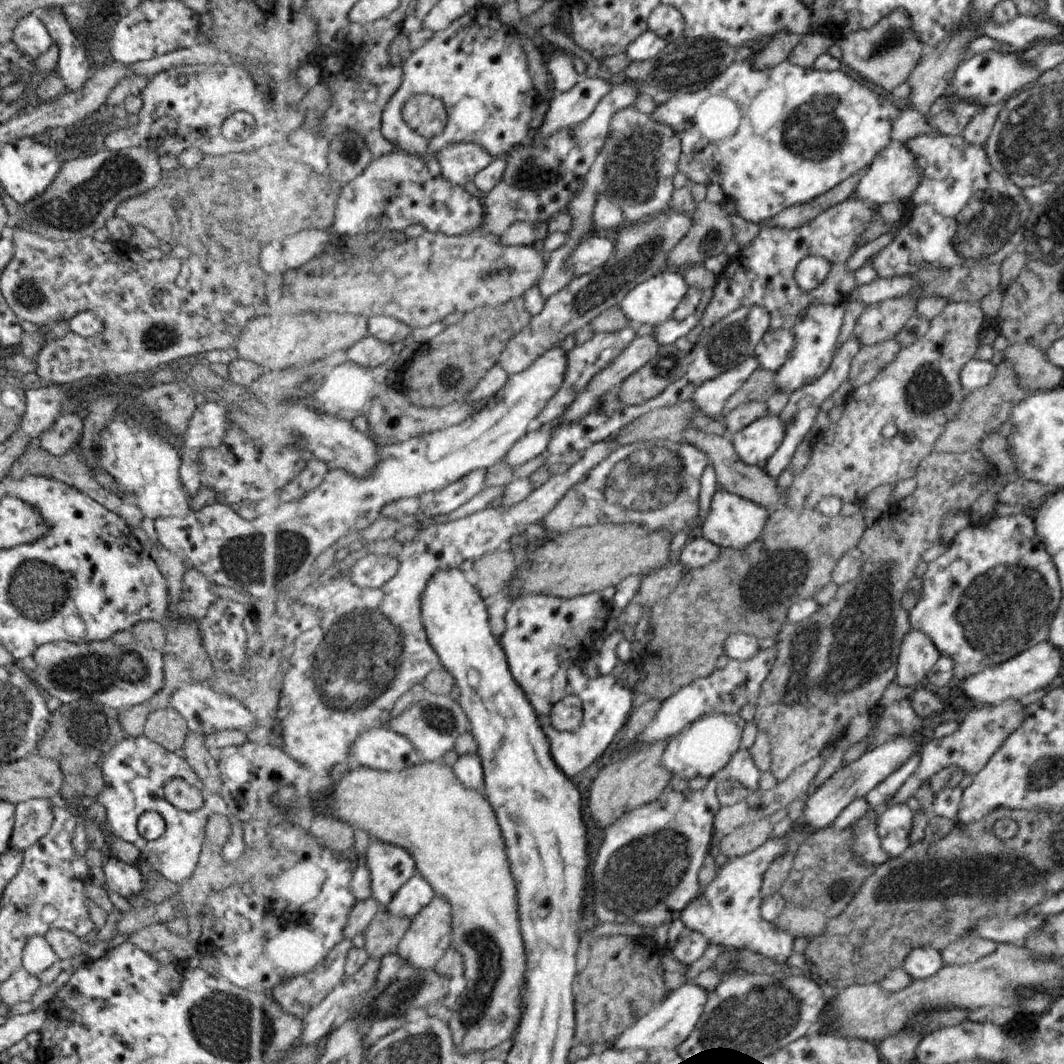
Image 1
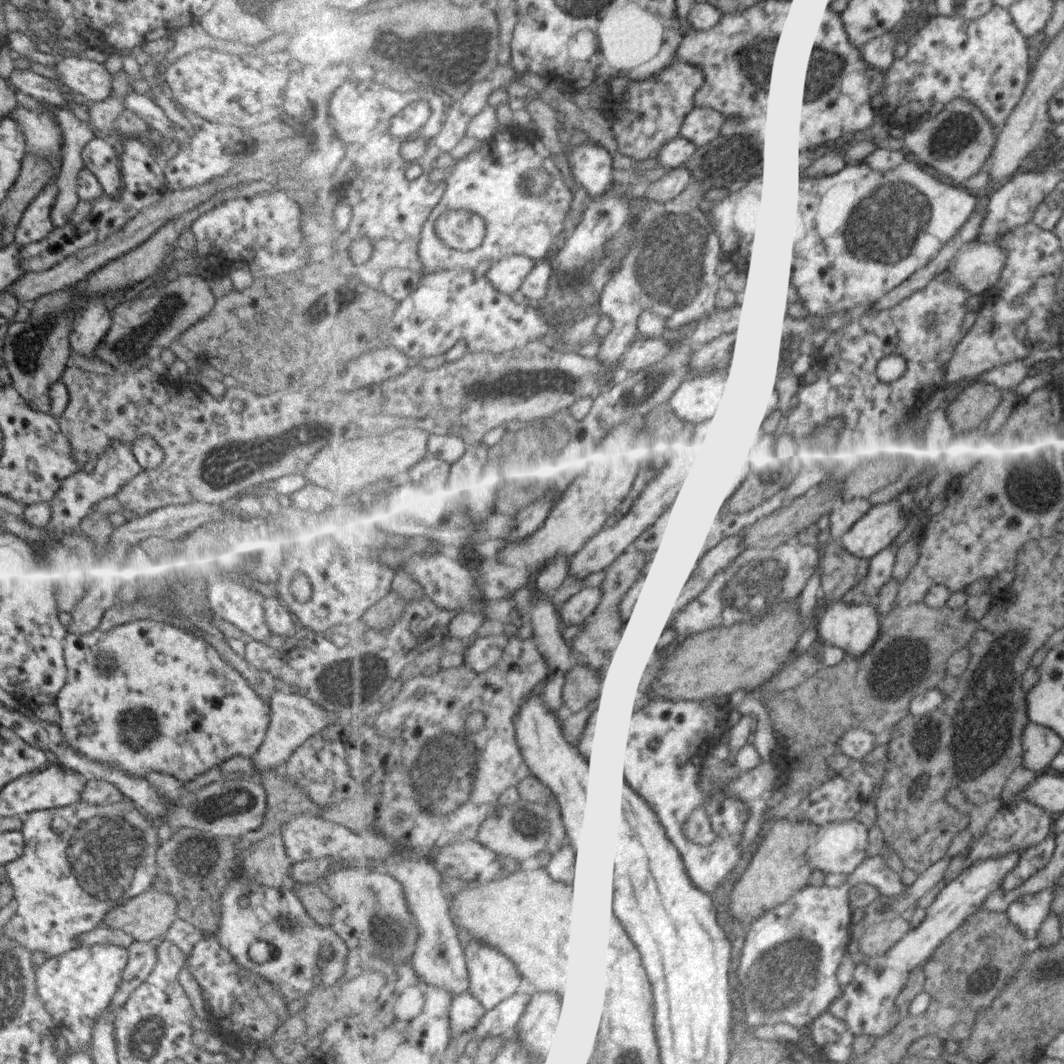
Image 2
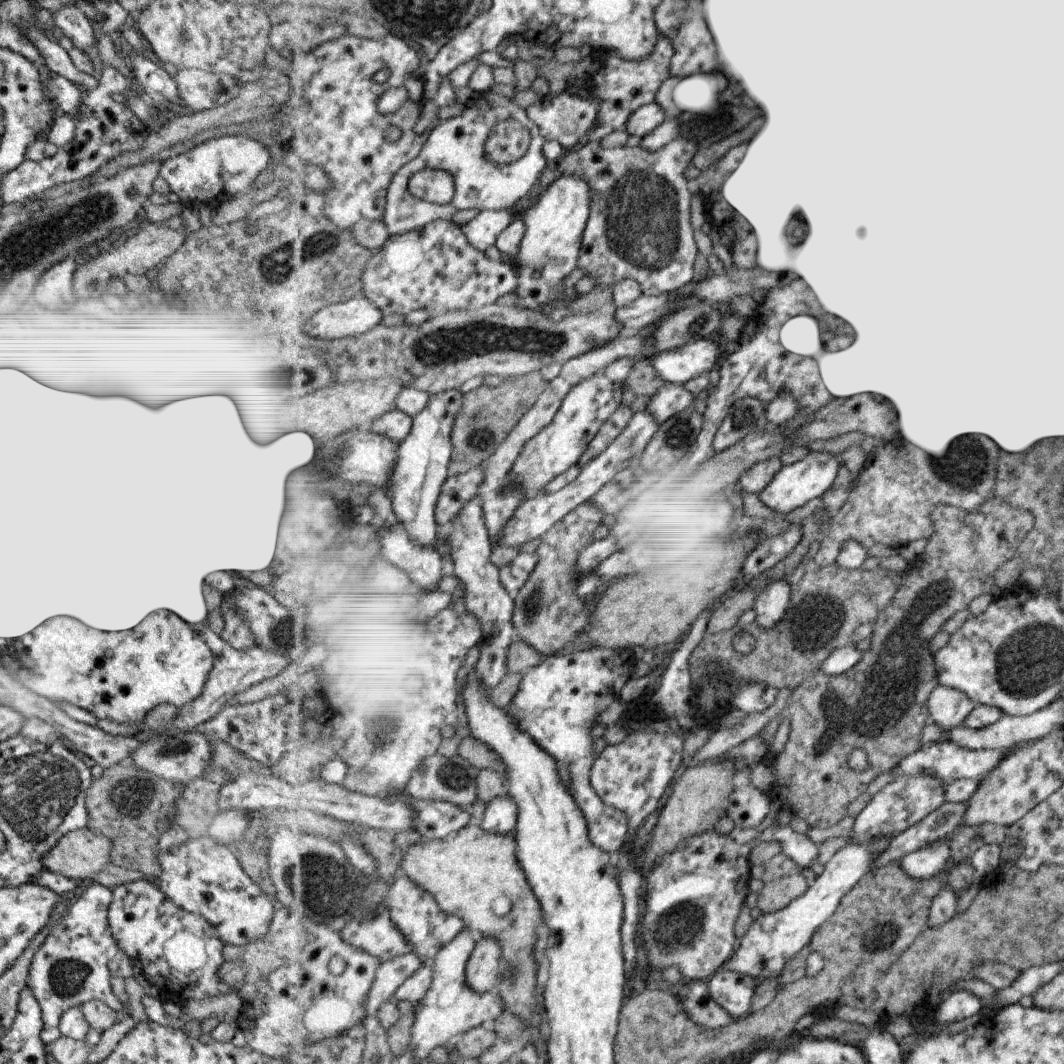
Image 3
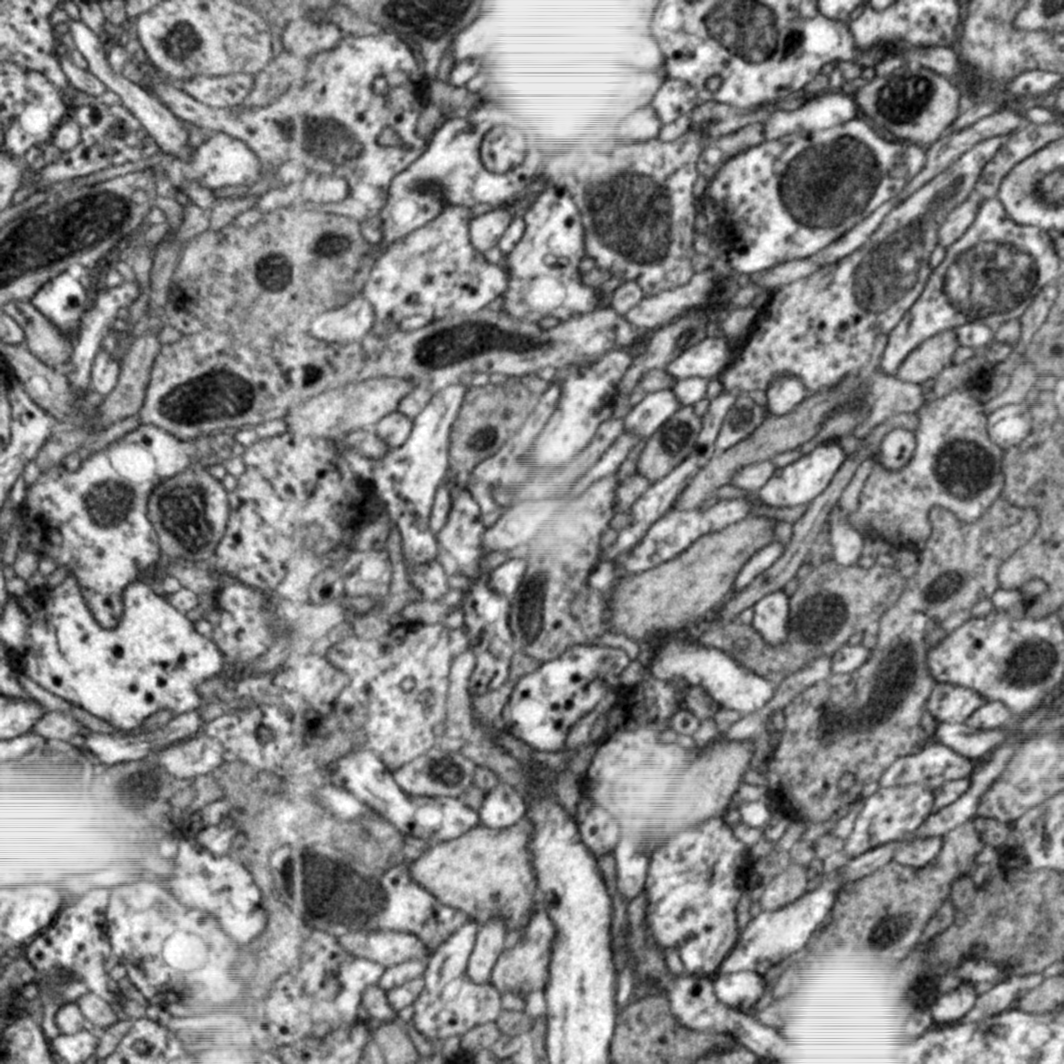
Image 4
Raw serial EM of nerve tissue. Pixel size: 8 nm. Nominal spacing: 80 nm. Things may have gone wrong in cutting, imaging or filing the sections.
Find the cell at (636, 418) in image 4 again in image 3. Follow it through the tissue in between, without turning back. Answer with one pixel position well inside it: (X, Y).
(671, 401)

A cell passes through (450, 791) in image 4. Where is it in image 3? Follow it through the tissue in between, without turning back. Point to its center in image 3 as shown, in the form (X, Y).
(443, 778)

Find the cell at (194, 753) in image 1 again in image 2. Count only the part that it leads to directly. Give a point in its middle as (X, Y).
(317, 904)

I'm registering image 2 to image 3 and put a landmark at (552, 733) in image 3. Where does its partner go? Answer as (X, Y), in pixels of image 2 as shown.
(645, 782)

